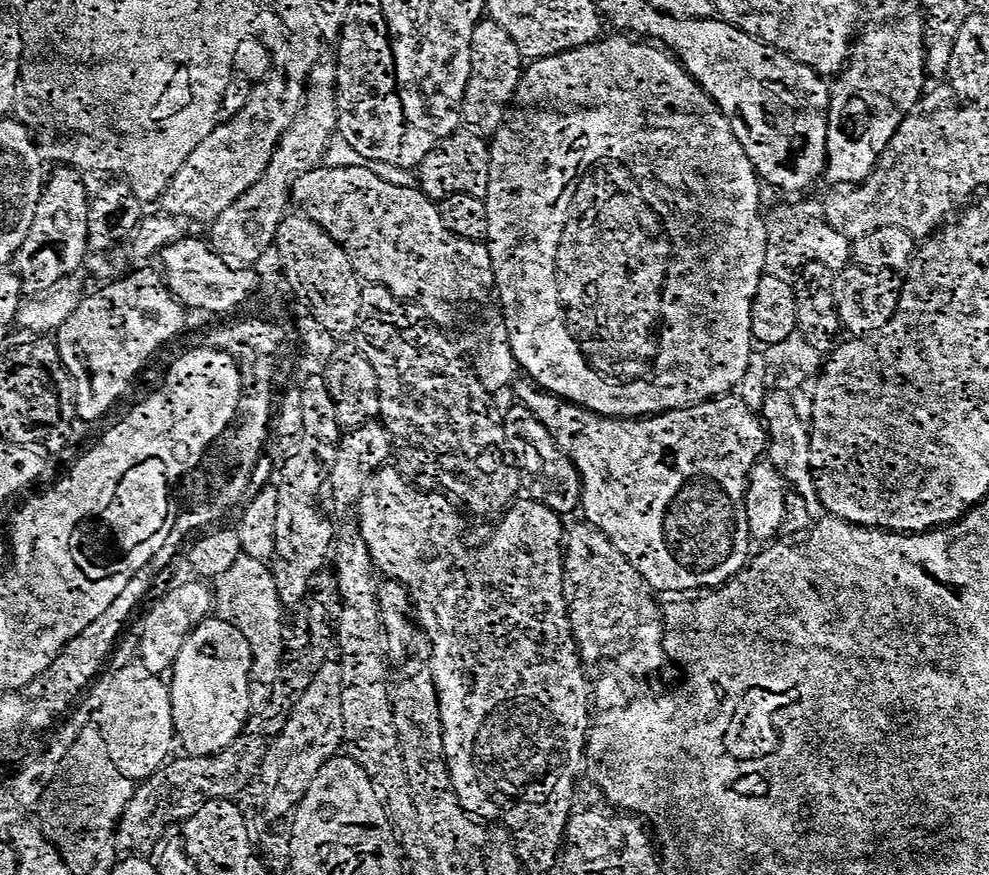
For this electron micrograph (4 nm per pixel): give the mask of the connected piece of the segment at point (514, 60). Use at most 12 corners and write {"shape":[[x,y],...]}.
{"shape":[[491,18],[472,35],[463,123],[495,137],[526,61]]}

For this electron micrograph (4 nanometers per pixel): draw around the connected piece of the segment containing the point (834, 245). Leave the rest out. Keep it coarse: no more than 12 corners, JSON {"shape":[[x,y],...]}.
{"shape":[[823,203],[767,213],[765,276],[791,281],[807,264],[837,274],[852,241]]}

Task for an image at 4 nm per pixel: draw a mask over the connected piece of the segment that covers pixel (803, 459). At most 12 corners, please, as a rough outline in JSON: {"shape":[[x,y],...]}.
{"shape":[[791,392],[767,393],[767,459],[810,515],[825,515],[812,434]]}

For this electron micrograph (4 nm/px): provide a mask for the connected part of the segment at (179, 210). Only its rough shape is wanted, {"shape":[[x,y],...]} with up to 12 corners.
{"shape":[[286,84],[248,101],[186,158],[163,211],[207,225],[262,178]]}

